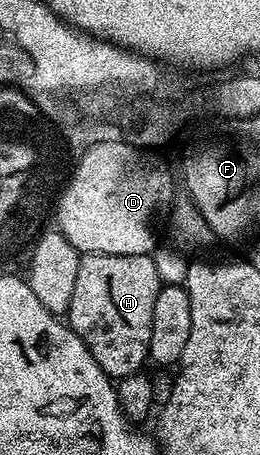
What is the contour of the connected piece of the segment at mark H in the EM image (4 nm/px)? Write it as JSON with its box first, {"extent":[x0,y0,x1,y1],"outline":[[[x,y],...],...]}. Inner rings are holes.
{"extent":[68,253,163,379],"outline":[[[88,253],[79,256],[78,270],[76,271],[76,288],[72,290],[72,303],[68,314],[68,329],[73,333],[77,340],[88,347],[92,359],[100,363],[100,367],[108,374],[111,379],[121,379],[139,372],[143,368],[142,364],[147,364],[150,355],[150,340],[152,339],[152,307],[156,307],[156,295],[161,291],[163,281],[157,273],[157,265],[153,256],[150,255],[104,255],[103,253]]]}

